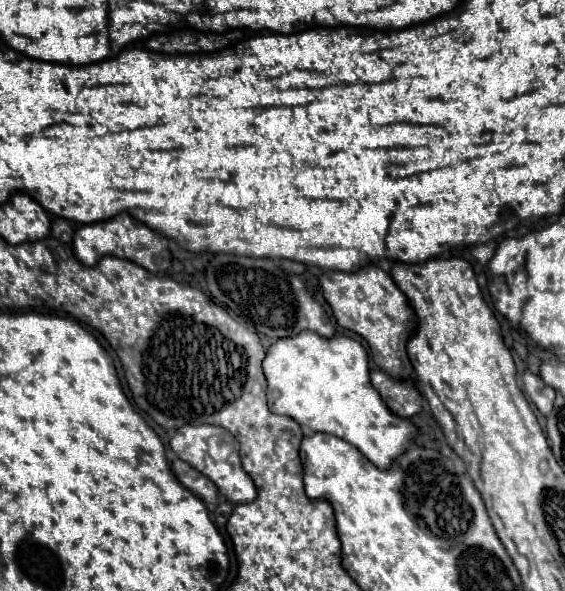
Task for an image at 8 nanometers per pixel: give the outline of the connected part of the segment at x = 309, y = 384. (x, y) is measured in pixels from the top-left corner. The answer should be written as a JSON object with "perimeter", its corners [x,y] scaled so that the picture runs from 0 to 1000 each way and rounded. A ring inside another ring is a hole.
{"perimeter":[[[533,562],[522,572],[497,572],[480,582],[465,629],[473,640],[476,694],[533,717],[543,731],[575,731],[621,748],[646,775],[685,795],[738,738],[738,721],[692,701],[653,643],[653,606],[646,589],[614,569],[586,575],[558,562]]]}

